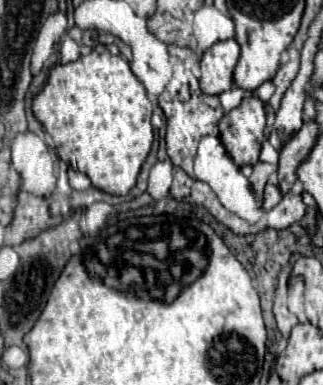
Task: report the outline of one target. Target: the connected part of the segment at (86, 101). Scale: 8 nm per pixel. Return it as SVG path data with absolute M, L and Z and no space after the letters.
M98 44L90 54L80 56L74 62L56 64L50 70L44 86L34 96L32 112L44 130L52 136L58 156L66 162L76 162L76 168L80 172L86 172L98 190L118 196L130 192L150 152L154 130L150 124L152 102L148 100L142 82L132 74L128 60L122 56L112 56L104 44Z

